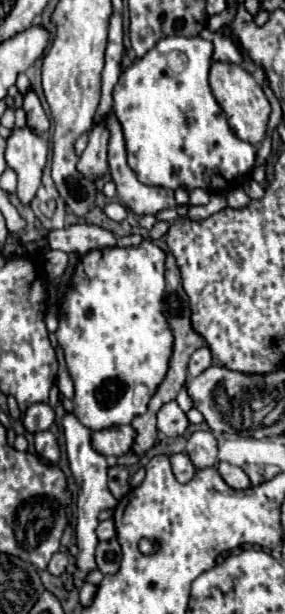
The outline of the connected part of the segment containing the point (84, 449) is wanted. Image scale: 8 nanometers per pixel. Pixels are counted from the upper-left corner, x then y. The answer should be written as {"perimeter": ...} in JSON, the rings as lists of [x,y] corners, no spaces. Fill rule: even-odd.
{"perimeter":[[[66,414],[64,416],[64,436],[66,436],[66,452],[68,452],[68,460],[70,460],[70,468],[74,474],[74,480],[80,488],[78,494],[78,518],[76,518],[76,544],[80,548],[78,556],[76,556],[76,574],[74,574],[74,584],[80,588],[84,584],[84,578],[90,570],[96,568],[96,560],[94,560],[94,550],[98,546],[98,538],[96,538],[96,526],[98,526],[98,512],[102,508],[114,508],[116,506],[116,498],[110,494],[108,490],[108,464],[106,458],[102,454],[98,454],[92,444],[90,444],[90,428],[82,426],[78,422],[78,418],[74,414]]]}

